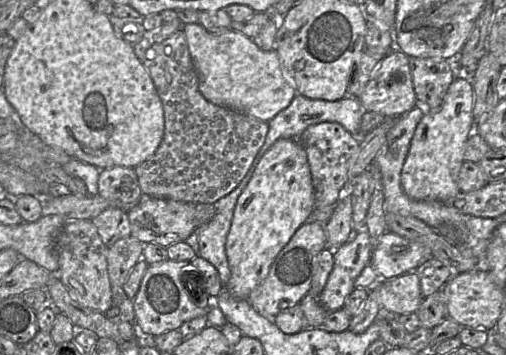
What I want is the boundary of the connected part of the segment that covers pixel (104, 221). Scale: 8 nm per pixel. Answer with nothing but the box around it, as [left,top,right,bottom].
[91,207,131,248]

